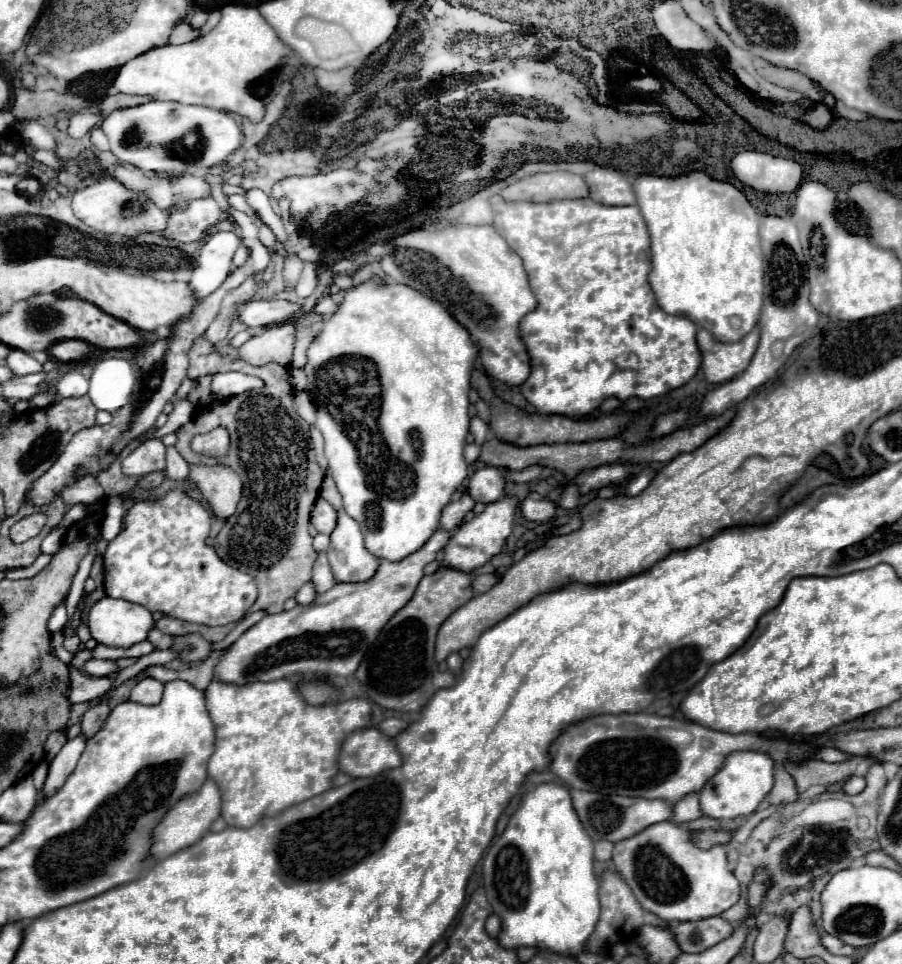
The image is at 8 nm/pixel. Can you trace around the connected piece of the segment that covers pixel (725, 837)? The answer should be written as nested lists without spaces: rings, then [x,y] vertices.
[[[698,831],[696,833],[696,843],[700,847],[710,847],[714,843],[728,843],[730,841],[730,833],[722,833],[722,831]]]

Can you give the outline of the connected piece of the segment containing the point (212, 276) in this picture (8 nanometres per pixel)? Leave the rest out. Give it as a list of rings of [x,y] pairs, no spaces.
[[[234,231],[216,233],[208,239],[208,243],[204,243],[190,279],[190,287],[196,297],[208,297],[224,283],[232,271],[232,257],[238,245],[240,237]]]

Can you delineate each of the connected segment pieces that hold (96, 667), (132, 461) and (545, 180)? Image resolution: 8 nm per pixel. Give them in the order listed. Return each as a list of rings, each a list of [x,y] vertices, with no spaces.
[[[92,659],[86,663],[86,673],[94,675],[94,677],[104,677],[108,675],[110,671],[114,671],[116,665],[114,661],[102,661],[102,659]]]
[[[148,439],[136,447],[124,461],[122,471],[130,477],[142,477],[154,471],[164,471],[166,467],[166,445],[162,439]]]
[[[566,171],[538,173],[528,179],[516,181],[502,191],[502,197],[512,201],[532,201],[532,203],[552,203],[558,199],[582,199],[588,197],[588,187],[584,177]]]

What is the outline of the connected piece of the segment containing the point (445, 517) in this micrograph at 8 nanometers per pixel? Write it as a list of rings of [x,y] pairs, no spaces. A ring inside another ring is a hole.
[[[464,495],[460,501],[448,503],[448,505],[442,509],[440,525],[438,525],[438,527],[440,527],[442,531],[452,531],[452,529],[456,529],[456,527],[462,523],[464,515],[466,515],[468,511],[472,511],[472,507],[474,507],[474,501],[472,501],[470,495]]]

